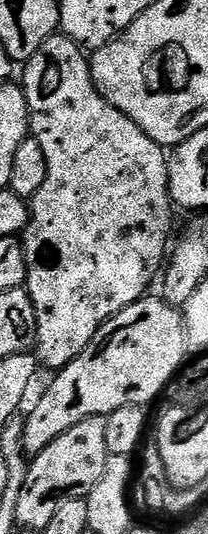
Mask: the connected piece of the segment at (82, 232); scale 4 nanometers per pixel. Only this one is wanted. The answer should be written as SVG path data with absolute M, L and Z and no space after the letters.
M62 32L55 33L22 67L23 79L21 85L23 94L27 97L27 107L31 113L31 124L29 127L30 137L41 144L41 152L45 152L47 164L47 175L45 184L37 188L37 192L29 199L31 219L27 221L27 229L21 235L21 241L25 248L25 260L27 261L27 294L33 300L33 308L37 312L37 357L44 367L47 366L51 372L64 370L74 358L93 340L93 336L102 326L115 318L117 312L129 308L133 303L139 301L148 293L151 281L156 281L157 275L164 269L165 259L169 254L169 242L167 237L171 234L171 210L173 203L169 192L169 172L167 171L168 155L164 147L158 146L152 138L145 136L129 116L125 116L113 104L109 104L97 92L97 88L91 79L91 63L84 47L78 42L67 37Z

